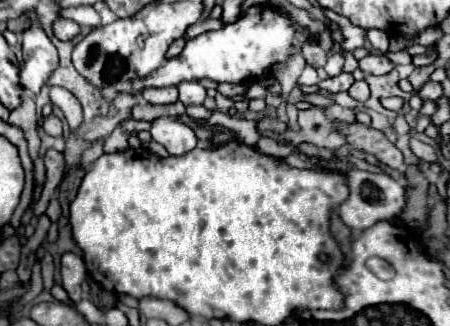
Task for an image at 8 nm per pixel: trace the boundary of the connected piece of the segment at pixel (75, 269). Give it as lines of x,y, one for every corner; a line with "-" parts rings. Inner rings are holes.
62,254
60,260
60,274
62,274
62,286
68,292
68,296
78,302
82,298
82,288
78,286
82,282
82,260
74,254

